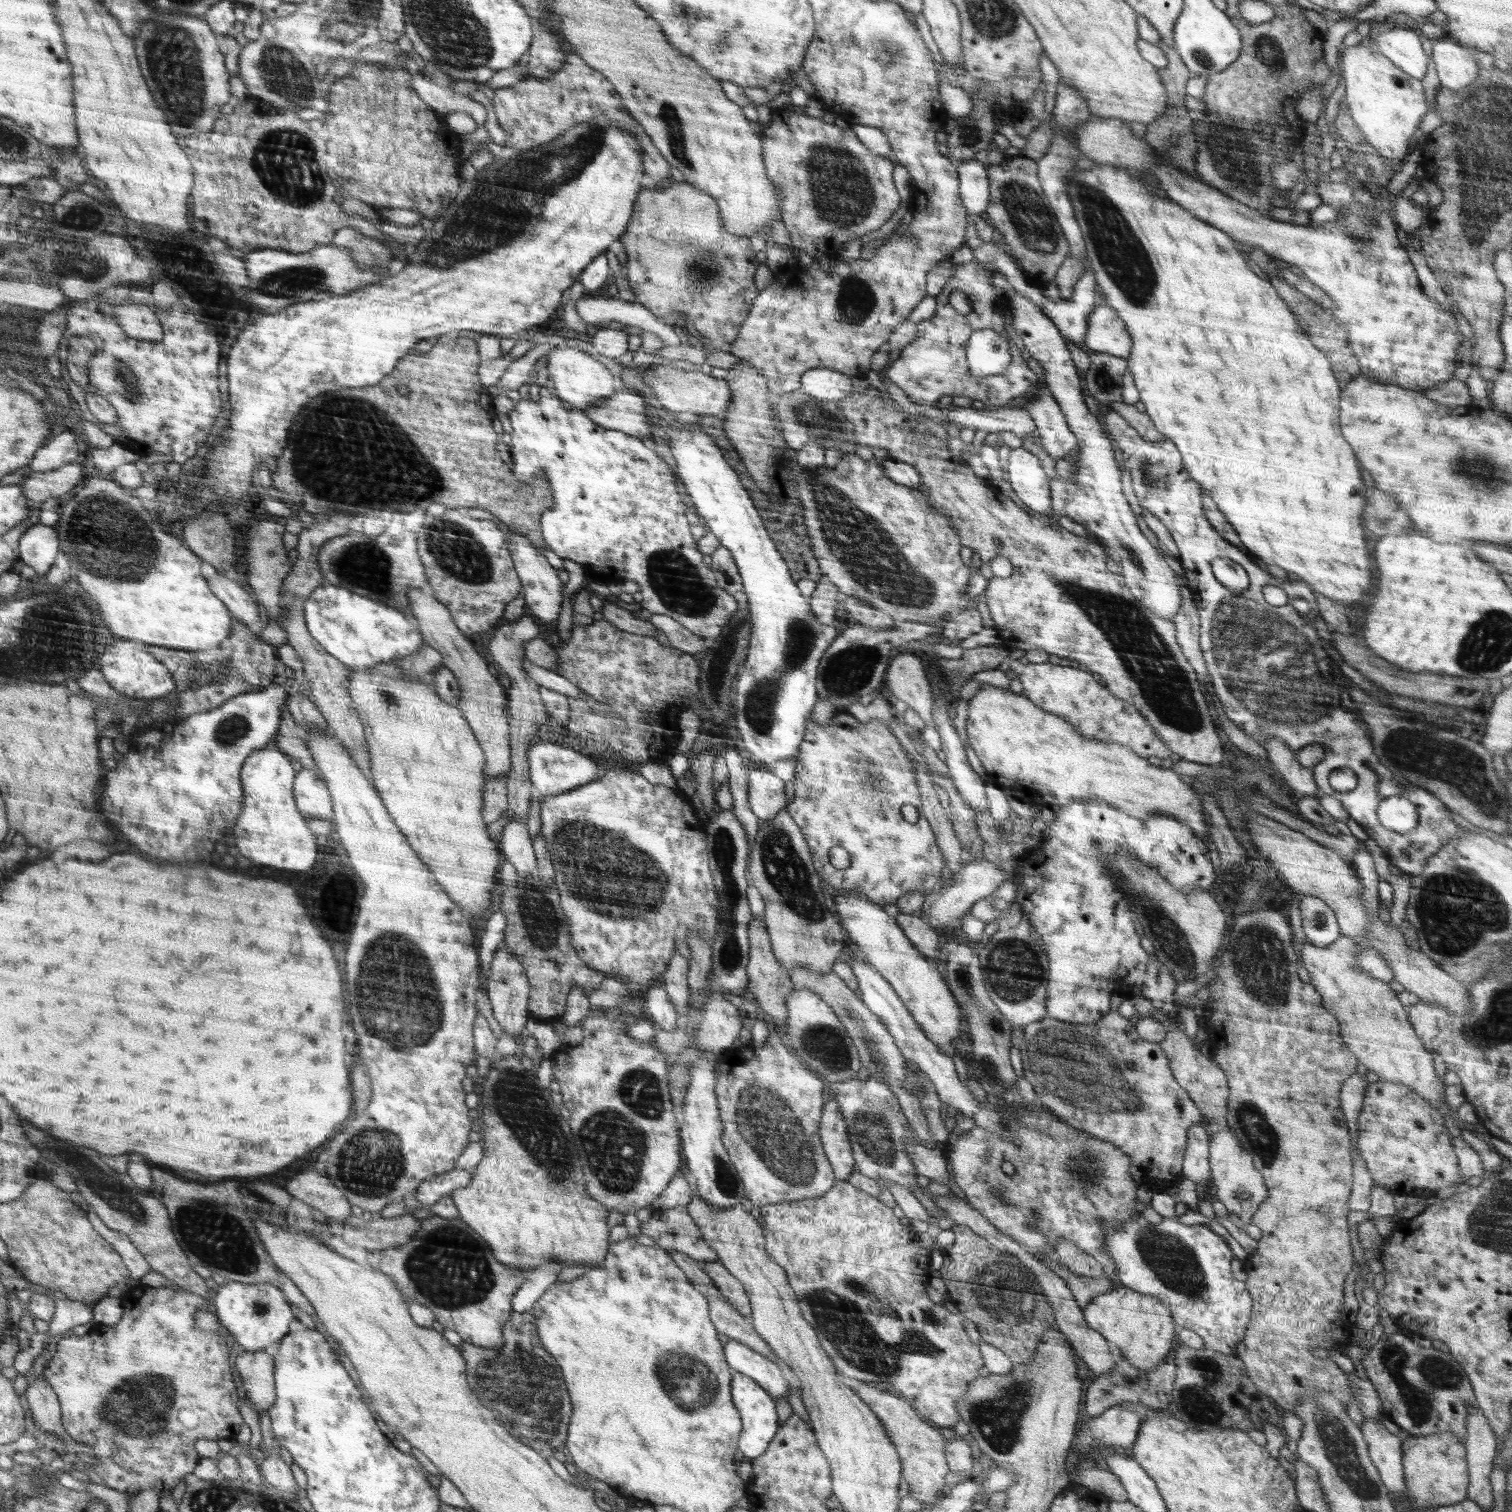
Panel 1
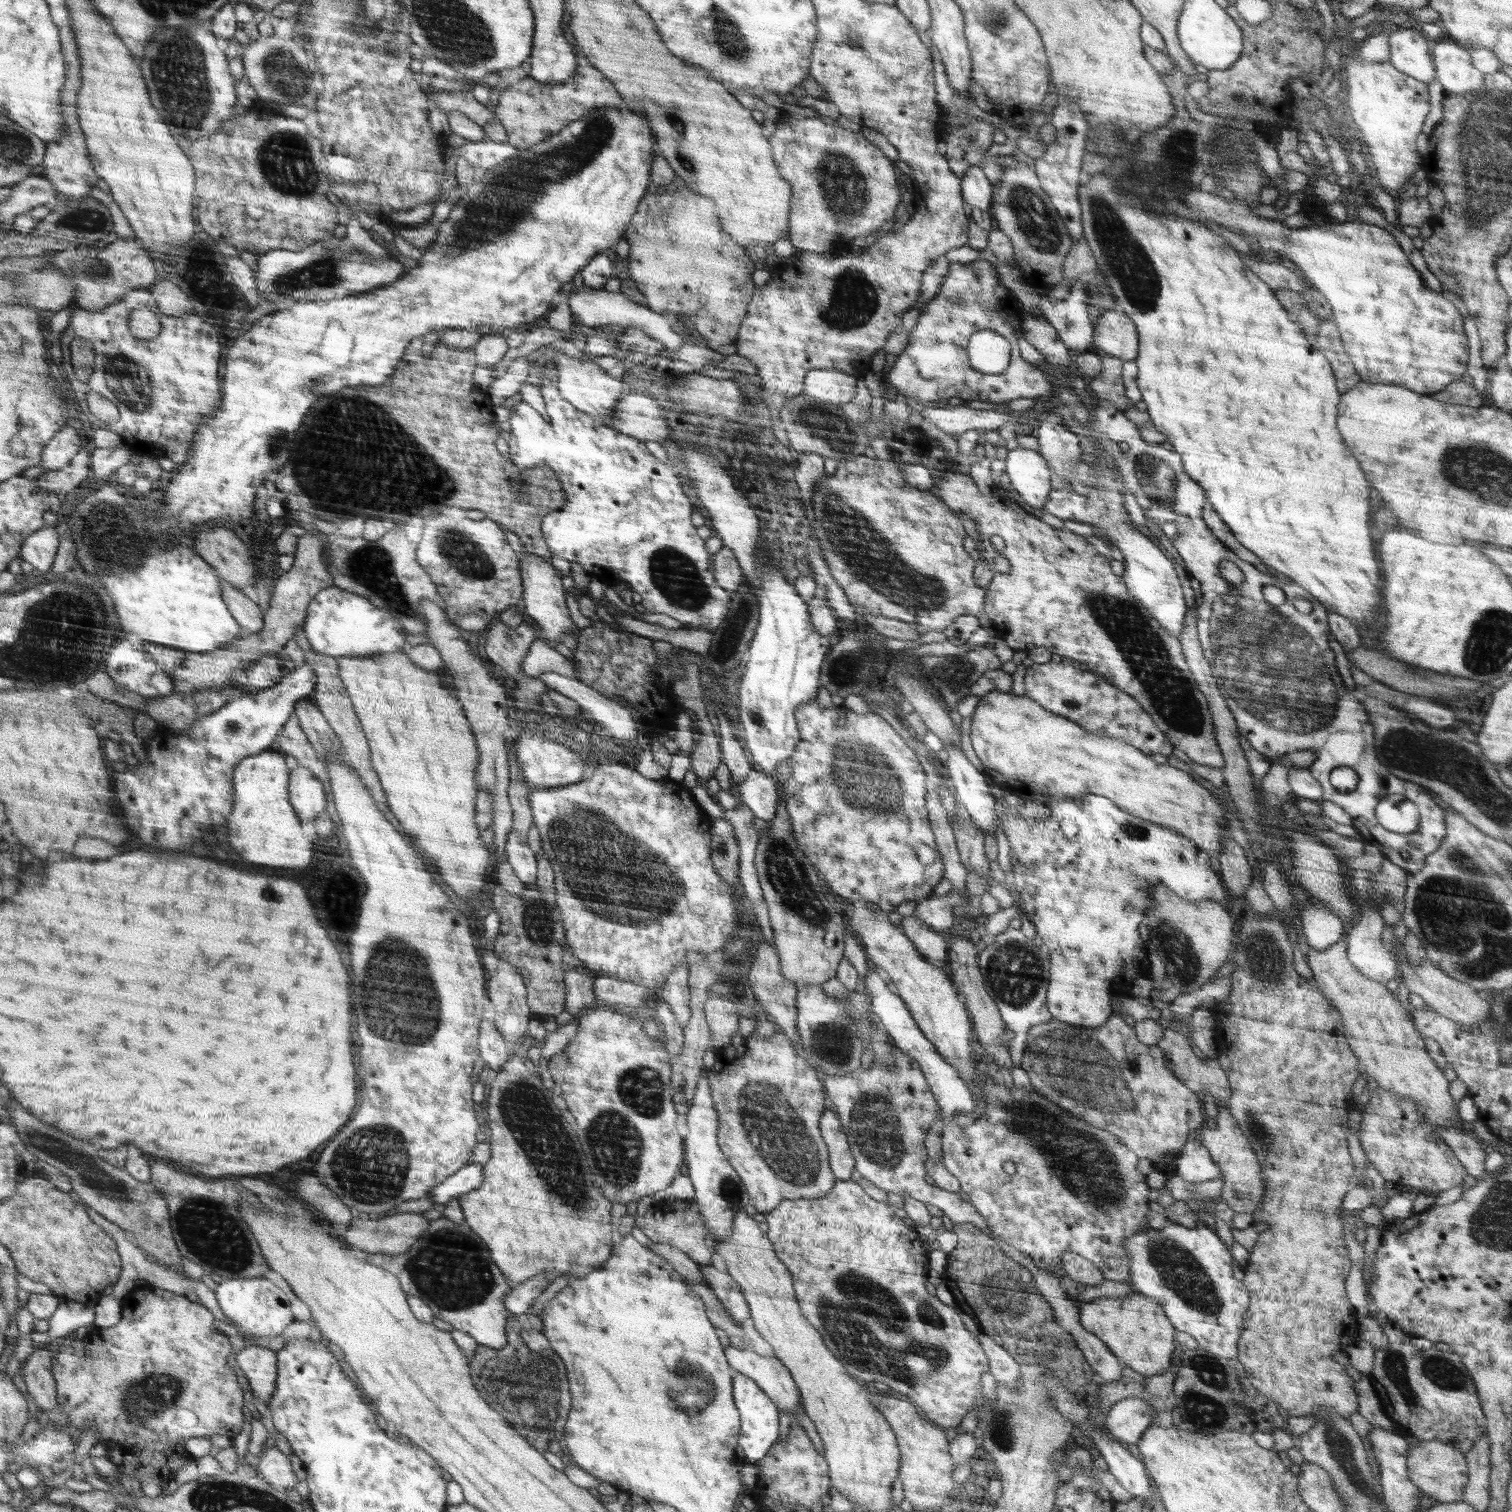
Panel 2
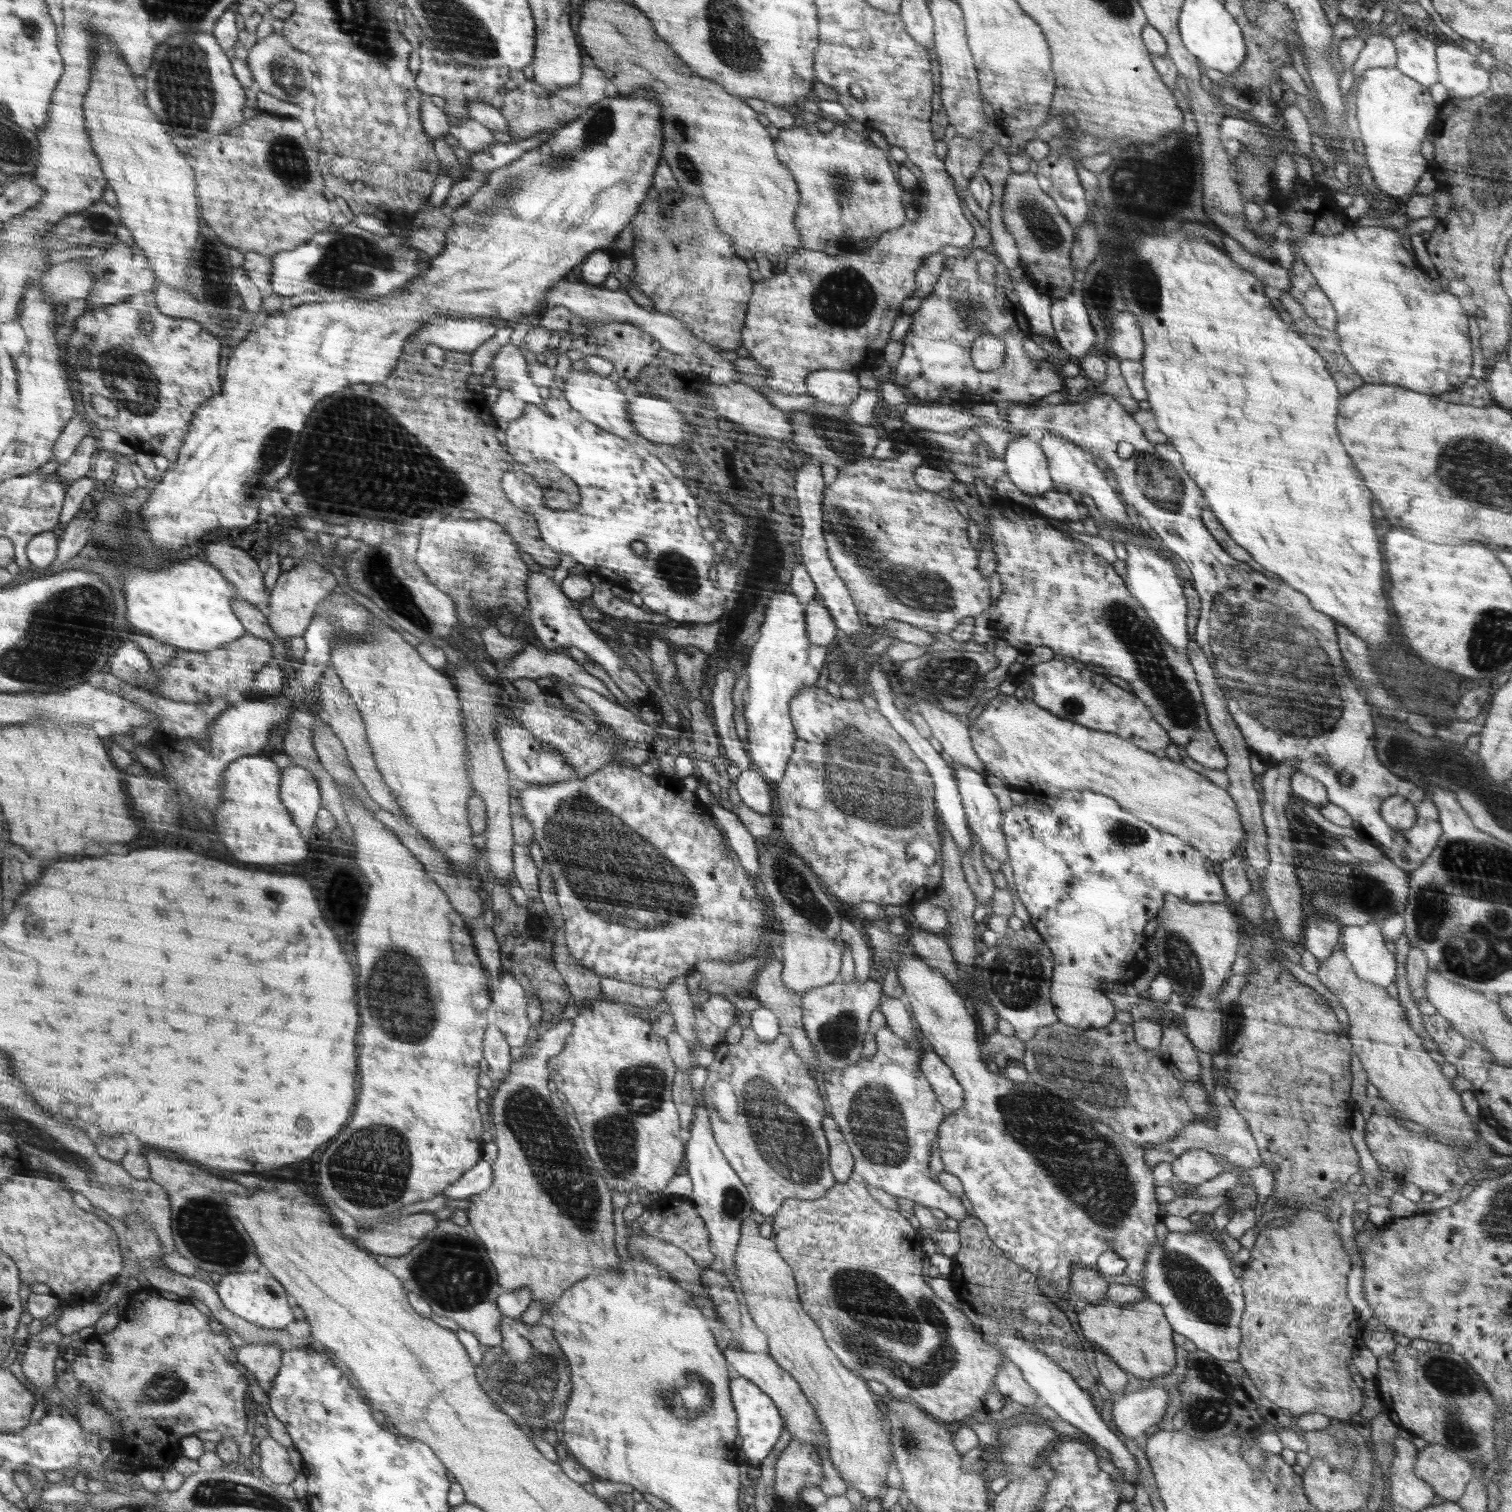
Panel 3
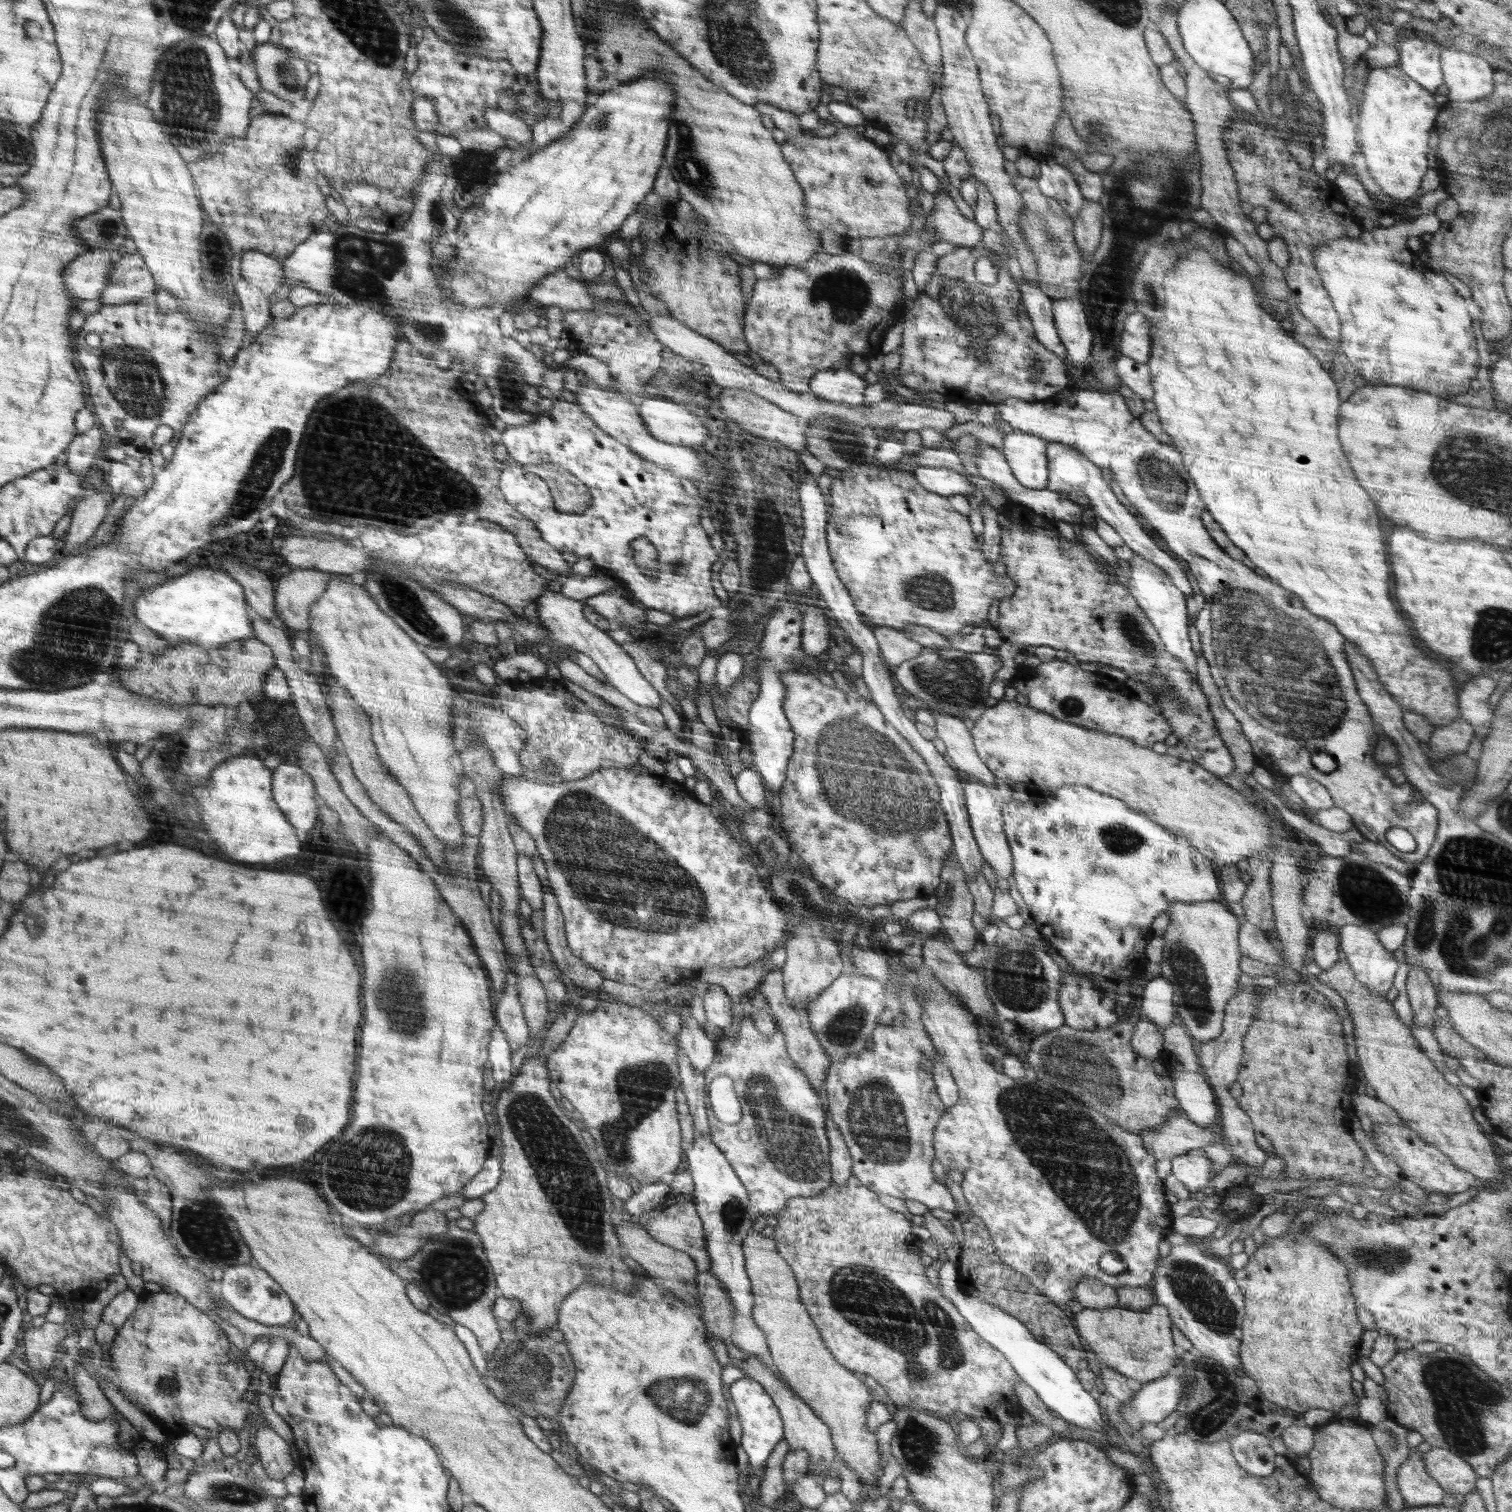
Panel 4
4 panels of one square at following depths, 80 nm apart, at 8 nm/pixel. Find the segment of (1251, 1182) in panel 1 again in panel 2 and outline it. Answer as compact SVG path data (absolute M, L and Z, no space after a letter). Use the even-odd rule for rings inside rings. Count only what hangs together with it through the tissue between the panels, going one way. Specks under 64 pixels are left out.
M1227 1104L1219 1106L1217 1115L1217 1129L1200 1127L1194 1130L1195 1135L1201 1138L1203 1145L1209 1150L1212 1160L1221 1168L1225 1183L1223 1184L1219 1200L1232 1208L1235 1214L1254 1213L1265 1192L1265 1183L1262 1182L1261 1168L1256 1153L1249 1142L1237 1127L1236 1121L1229 1113Z

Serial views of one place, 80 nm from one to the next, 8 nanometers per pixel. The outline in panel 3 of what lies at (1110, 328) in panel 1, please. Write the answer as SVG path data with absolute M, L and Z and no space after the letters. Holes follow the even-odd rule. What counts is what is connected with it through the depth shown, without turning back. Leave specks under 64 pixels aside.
M1122 311L1112 319L1110 336L1110 356L1118 360L1142 360L1144 341L1137 318L1128 311Z

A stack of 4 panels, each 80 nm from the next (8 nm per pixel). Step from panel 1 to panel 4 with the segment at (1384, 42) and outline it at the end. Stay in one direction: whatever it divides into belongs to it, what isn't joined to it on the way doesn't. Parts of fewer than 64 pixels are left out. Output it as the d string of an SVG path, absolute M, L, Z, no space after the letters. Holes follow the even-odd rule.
M1410 30L1405 40L1397 42L1399 51L1399 69L1435 94L1443 84L1443 74L1440 64L1442 46L1426 36L1414 36Z

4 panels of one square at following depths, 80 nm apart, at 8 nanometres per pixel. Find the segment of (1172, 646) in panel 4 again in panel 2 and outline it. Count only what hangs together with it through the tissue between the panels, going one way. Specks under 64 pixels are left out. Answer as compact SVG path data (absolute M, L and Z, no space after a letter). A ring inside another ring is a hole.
M1098 458L1097 464L1092 465L1096 472L1096 486L1091 488L1090 494L1080 496L1071 488L1054 488L1048 494L1048 501L1043 506L1046 512L1062 520L1076 520L1086 522L1100 530L1100 534L1110 545L1116 546L1124 556L1123 581L1134 599L1138 599L1142 606L1150 611L1150 614L1158 620L1158 624L1171 632L1179 640L1181 628L1184 626L1184 616L1187 611L1186 601L1182 594L1182 586L1174 570L1174 564L1170 561L1159 547L1156 547L1148 537L1142 535L1136 529L1128 511L1124 508L1124 494L1118 490L1118 475L1116 470L1110 468L1104 459Z

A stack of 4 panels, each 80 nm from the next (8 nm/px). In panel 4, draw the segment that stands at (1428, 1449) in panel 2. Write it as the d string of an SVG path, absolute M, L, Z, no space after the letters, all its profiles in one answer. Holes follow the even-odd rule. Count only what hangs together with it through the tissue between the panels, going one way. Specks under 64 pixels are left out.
M1433 1447L1422 1454L1425 1471L1446 1494L1468 1494L1475 1486L1477 1474L1465 1460L1448 1450Z

